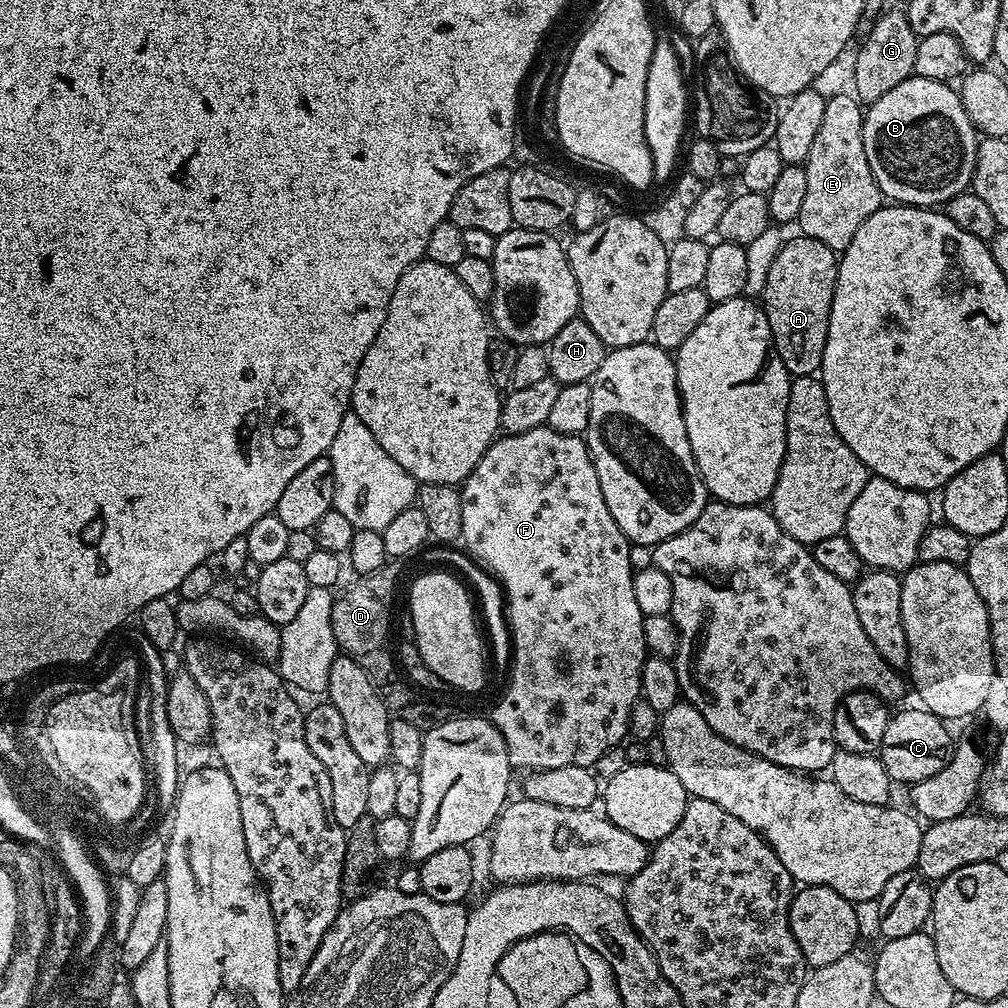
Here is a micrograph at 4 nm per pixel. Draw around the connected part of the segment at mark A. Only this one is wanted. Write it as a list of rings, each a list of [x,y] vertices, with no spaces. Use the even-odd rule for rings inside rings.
[[[796,234],[793,240],[791,238],[785,242],[778,251],[777,258],[771,263],[762,295],[762,307],[770,322],[772,344],[776,348],[778,358],[782,358],[788,375],[793,378],[811,376],[820,371],[830,326],[830,310],[834,302],[837,263],[837,253],[832,252],[830,246],[803,234]]]

